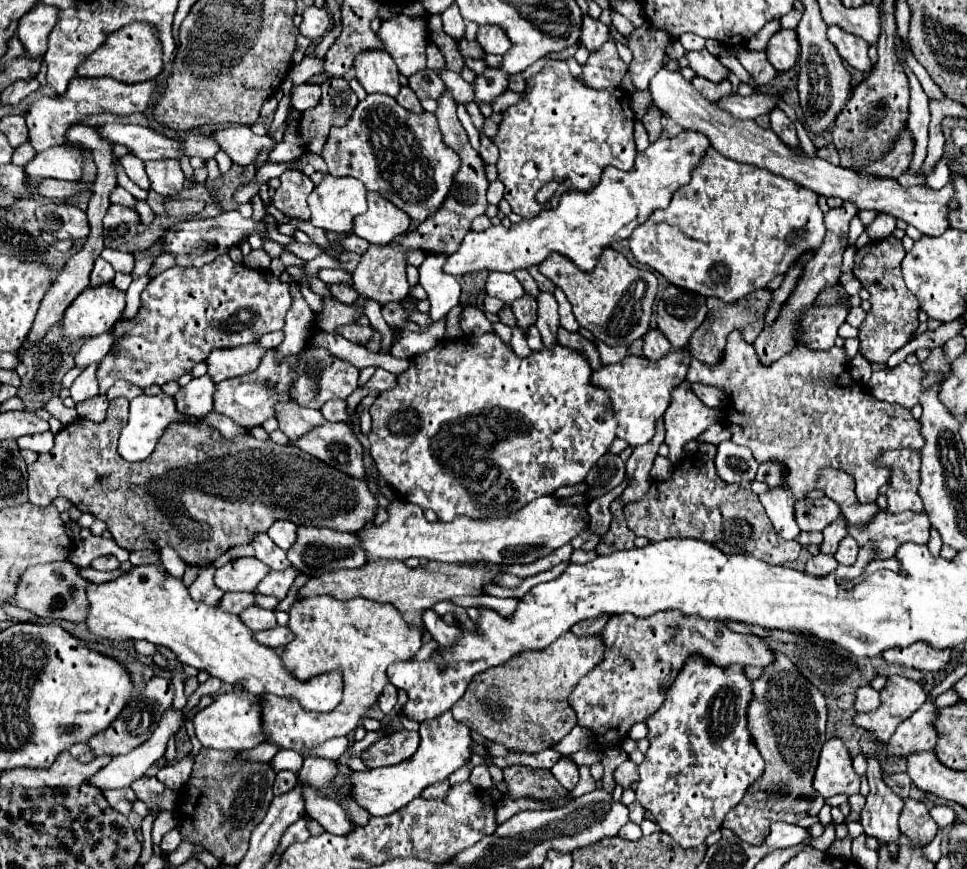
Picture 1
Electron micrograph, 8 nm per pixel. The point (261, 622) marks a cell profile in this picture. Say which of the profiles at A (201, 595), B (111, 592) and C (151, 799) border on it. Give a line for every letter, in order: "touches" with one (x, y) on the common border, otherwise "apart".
A: apart
B: touches (245, 624)
C: apart

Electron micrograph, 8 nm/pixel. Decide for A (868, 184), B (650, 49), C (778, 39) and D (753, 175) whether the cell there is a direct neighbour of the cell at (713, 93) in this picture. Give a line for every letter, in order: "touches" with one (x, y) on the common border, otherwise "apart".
A: touches (701, 94)
B: apart
C: apart
D: apart

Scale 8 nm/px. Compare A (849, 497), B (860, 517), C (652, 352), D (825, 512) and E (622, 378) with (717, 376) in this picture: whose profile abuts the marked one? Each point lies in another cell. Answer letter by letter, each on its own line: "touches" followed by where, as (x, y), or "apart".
A: touches (844, 472)
B: touches (866, 503)
C: apart
D: touches (794, 513)
E: touches (687, 368)

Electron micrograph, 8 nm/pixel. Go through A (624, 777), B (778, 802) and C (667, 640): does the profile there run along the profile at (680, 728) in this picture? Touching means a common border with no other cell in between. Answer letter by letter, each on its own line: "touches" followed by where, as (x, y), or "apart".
A: touches (638, 773)
B: touches (758, 752)
C: touches (682, 669)

